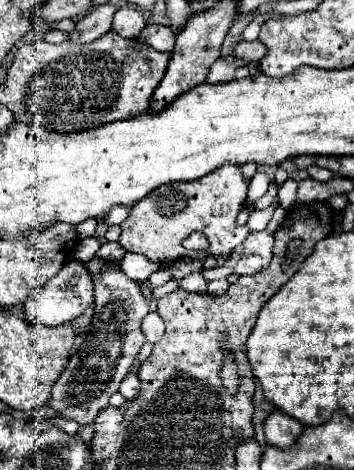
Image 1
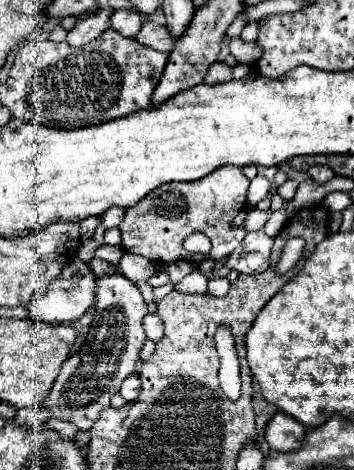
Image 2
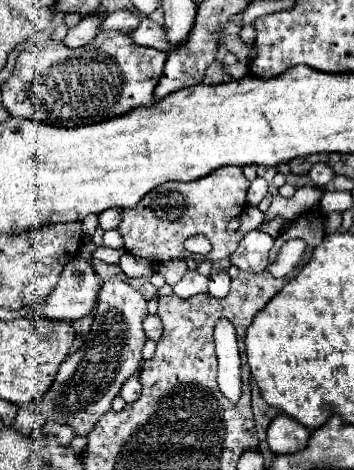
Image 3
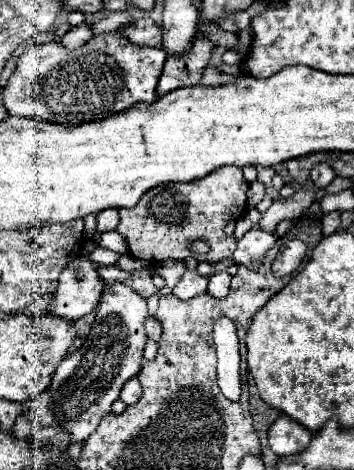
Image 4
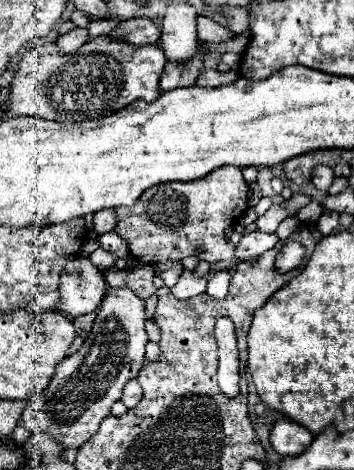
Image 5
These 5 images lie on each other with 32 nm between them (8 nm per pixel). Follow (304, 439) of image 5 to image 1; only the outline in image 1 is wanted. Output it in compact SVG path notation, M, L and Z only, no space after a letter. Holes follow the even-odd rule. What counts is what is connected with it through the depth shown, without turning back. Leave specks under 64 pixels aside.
M276 410L272 412L266 422L264 422L264 434L266 434L266 442L274 448L280 450L288 450L296 446L296 440L300 438L300 434L304 432L304 426L292 418L286 416L284 412Z

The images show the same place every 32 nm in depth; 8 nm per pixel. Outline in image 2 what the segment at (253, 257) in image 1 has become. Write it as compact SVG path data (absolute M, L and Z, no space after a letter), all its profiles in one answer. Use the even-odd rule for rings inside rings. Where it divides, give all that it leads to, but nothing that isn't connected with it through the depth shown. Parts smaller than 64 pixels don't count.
M248 232L242 240L240 248L228 256L226 264L220 268L218 276L226 276L232 268L236 268L242 274L258 274L264 272L270 266L270 250L272 250L274 238L270 238L264 232Z

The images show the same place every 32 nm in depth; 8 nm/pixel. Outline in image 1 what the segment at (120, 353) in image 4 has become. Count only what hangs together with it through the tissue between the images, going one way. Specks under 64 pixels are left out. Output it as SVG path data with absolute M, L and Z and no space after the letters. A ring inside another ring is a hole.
M110 264L94 278L94 318L86 342L68 360L64 372L52 386L48 406L58 412L58 418L74 420L88 426L96 420L98 412L108 406L108 400L118 392L120 380L132 372L136 356L146 342L142 332L142 318L148 314L148 302L140 292L140 284L120 272L118 264Z

